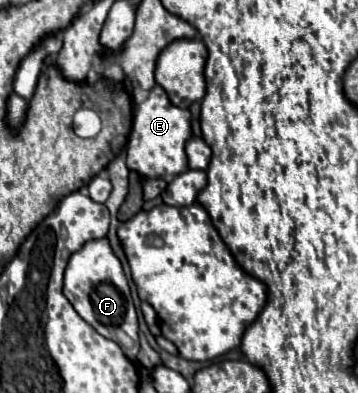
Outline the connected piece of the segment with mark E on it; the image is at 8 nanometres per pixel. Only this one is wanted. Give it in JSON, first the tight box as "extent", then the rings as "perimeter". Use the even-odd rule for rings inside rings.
{"extent":[128,86,192,178],"perimeter":[[[154,86],[148,94],[148,98],[136,106],[134,122],[128,138],[128,168],[138,172],[146,178],[174,178],[180,172],[188,168],[186,162],[186,140],[192,136],[190,128],[190,110],[186,108],[174,108],[168,100],[168,94],[162,90],[162,86]]]}

